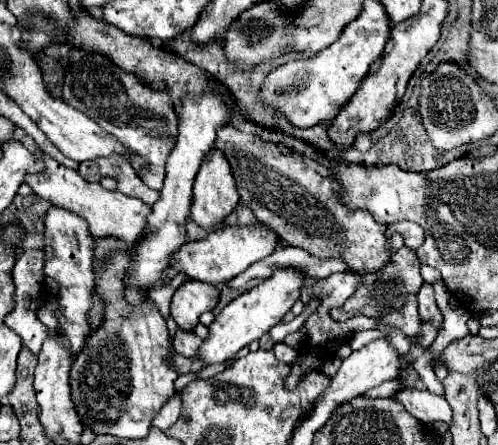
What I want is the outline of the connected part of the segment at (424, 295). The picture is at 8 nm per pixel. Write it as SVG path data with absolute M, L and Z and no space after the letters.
M424 283L420 293L418 293L418 313L420 313L424 323L434 325L436 329L440 329L442 323L444 323L444 315L442 315L442 311L438 309L438 305L434 301L432 285L428 285L428 283Z

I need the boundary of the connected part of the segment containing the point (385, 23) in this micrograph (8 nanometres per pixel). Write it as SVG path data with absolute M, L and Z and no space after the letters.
M380 1L364 3L364 11L354 19L346 31L330 47L318 51L310 59L294 59L272 69L262 87L260 99L264 105L280 109L284 117L298 129L314 127L322 121L332 121L340 107L356 93L358 83L368 75L370 65L382 55L386 41L390 39L390 19Z

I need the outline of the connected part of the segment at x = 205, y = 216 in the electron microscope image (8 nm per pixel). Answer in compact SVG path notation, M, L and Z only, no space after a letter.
M210 149L210 153L206 153L196 179L194 179L194 203L192 203L192 219L202 225L202 227L212 227L222 223L230 211L238 205L240 197L236 191L236 183L232 177L232 167L226 159L226 155L220 149Z

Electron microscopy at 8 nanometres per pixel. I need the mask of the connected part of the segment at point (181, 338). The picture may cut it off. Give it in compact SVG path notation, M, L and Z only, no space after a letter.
M176 329L176 335L174 335L174 351L182 357L192 357L196 355L196 347L200 347L202 339L194 333L194 331L182 331L182 329Z

